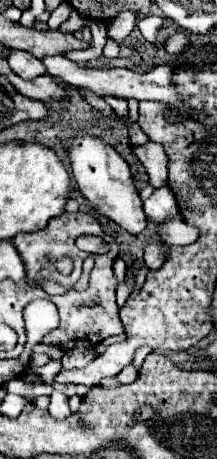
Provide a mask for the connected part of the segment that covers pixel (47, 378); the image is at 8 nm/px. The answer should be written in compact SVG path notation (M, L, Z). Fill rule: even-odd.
M51 360L43 367L37 368L36 373L41 377L44 383L51 385L54 383L54 377L58 375L61 369L62 364L60 360Z

